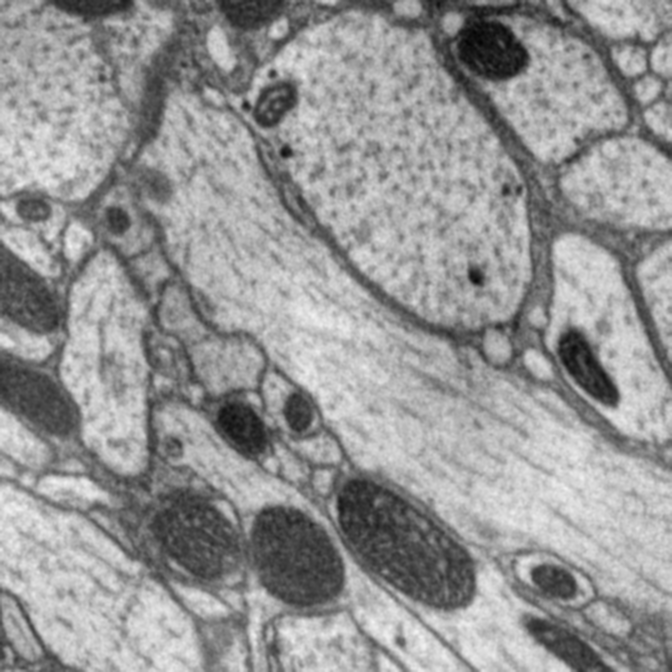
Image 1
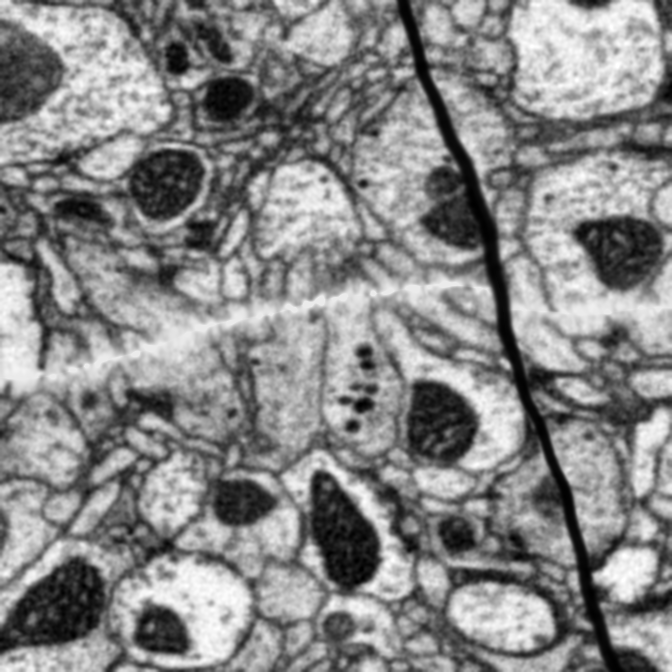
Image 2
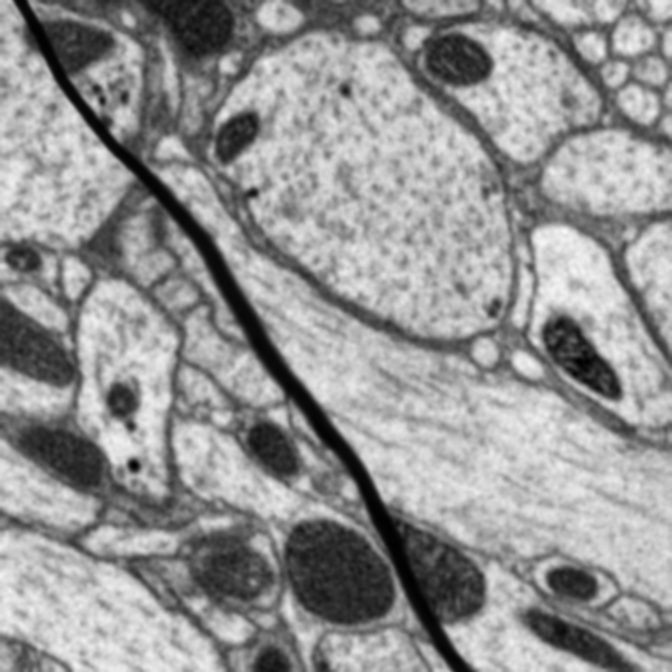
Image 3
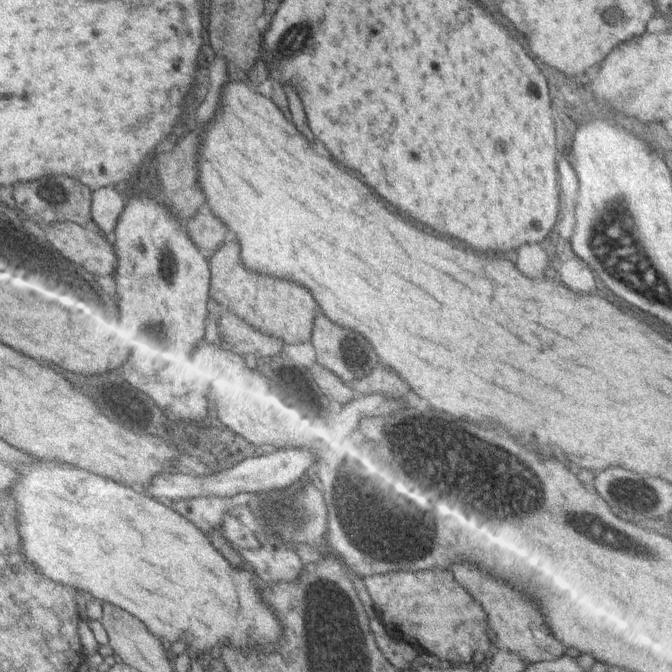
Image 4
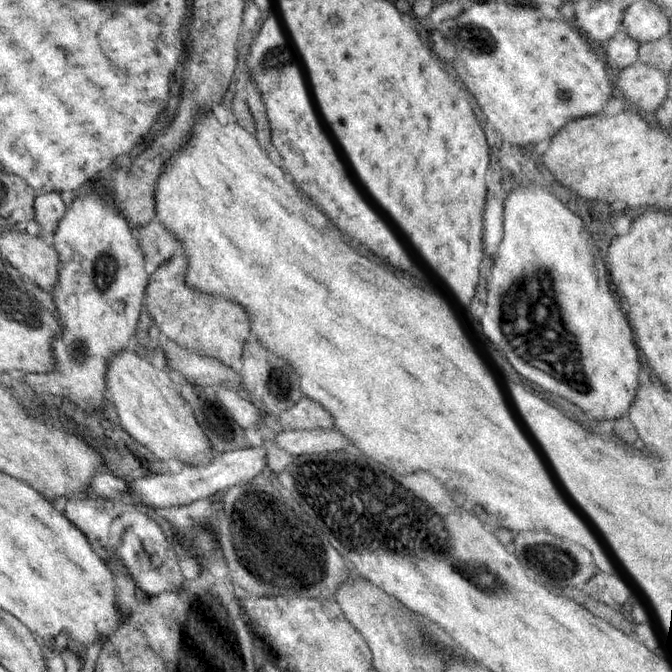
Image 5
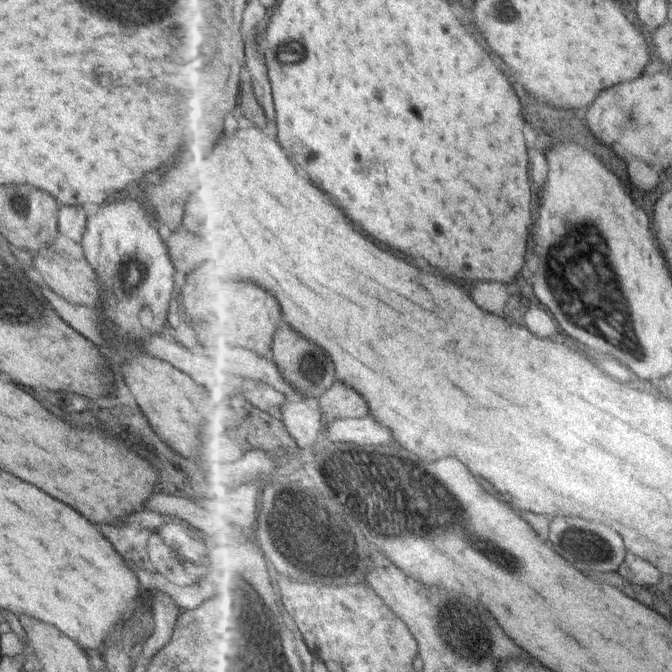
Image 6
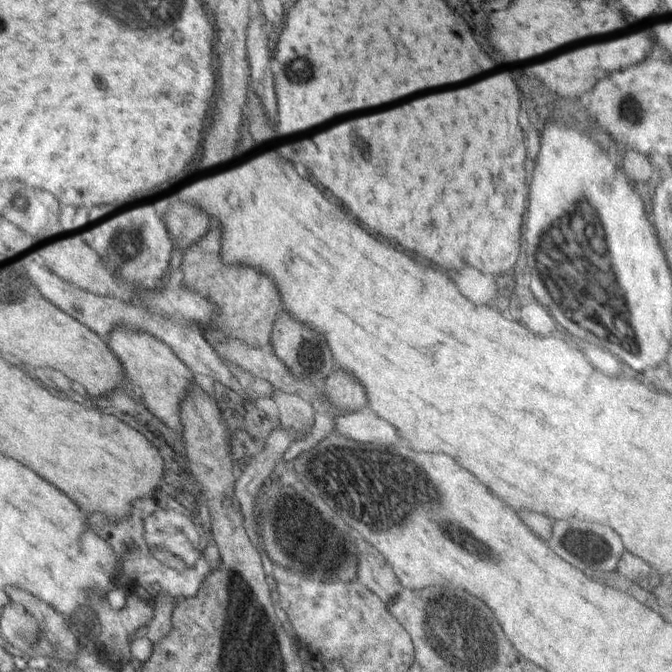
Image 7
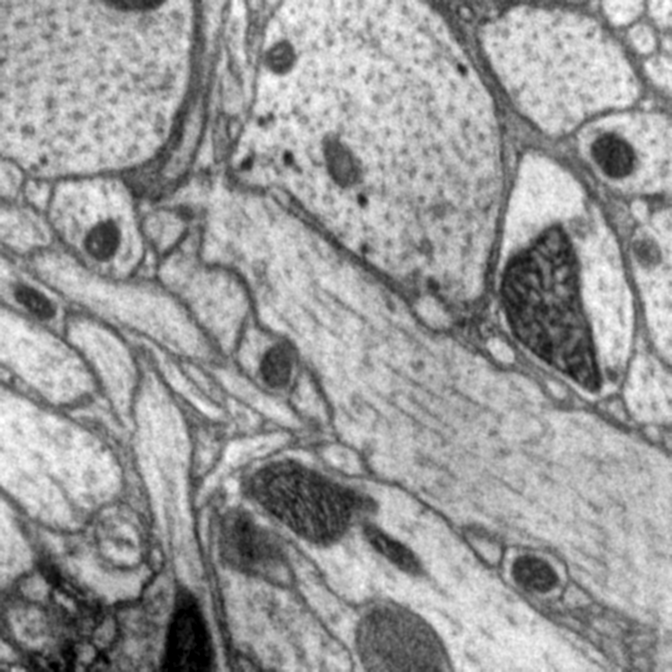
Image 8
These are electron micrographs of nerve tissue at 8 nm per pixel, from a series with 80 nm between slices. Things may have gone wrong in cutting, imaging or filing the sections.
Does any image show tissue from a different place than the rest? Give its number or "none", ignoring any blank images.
2

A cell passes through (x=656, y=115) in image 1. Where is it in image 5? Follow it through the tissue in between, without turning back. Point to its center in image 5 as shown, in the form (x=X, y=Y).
(x=643, y=88)

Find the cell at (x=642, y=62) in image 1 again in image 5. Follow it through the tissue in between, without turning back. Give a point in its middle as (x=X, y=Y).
(x=599, y=20)

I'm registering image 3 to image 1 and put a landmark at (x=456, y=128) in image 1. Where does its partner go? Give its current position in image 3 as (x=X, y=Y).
(x=426, y=144)

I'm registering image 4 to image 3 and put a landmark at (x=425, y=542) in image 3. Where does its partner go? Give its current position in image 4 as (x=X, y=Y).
(x=492, y=453)

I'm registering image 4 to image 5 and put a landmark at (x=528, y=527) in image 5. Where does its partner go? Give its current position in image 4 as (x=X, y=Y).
(x=609, y=463)

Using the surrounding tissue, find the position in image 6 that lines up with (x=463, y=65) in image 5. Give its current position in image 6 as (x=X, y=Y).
(x=491, y=41)

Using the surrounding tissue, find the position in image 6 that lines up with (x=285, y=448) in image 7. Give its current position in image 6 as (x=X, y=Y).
(x=288, y=449)

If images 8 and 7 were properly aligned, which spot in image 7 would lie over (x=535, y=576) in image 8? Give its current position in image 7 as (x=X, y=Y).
(x=589, y=543)

